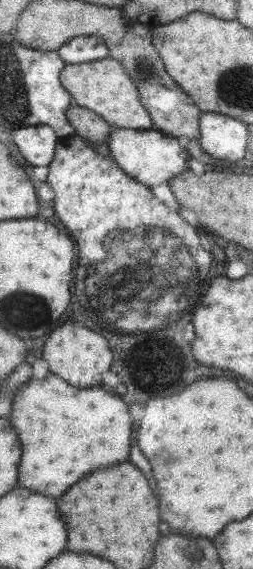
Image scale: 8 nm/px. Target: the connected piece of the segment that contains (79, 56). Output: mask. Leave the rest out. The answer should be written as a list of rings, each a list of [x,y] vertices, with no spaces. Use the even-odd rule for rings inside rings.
[[[98,35],[72,37],[62,44],[57,54],[65,64],[81,64],[108,57],[108,40]]]

